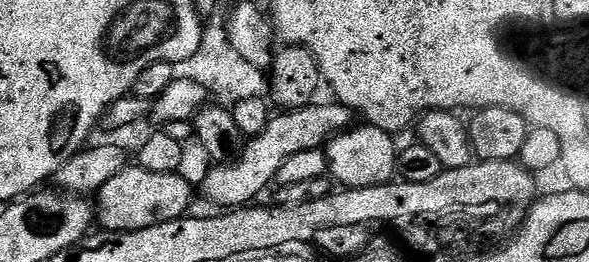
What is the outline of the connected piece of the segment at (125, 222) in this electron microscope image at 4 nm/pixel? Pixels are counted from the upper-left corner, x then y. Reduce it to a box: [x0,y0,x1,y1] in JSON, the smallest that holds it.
[95,165,193,231]

